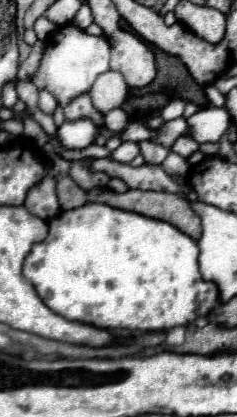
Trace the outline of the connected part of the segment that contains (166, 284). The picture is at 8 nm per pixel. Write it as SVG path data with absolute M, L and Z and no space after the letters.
M86 203L78 209L62 211L48 225L48 237L32 247L22 273L34 285L46 307L64 319L96 325L100 329L168 331L178 325L190 325L198 317L206 317L218 303L218 285L204 281L198 271L198 243L166 221L114 209L110 205Z

